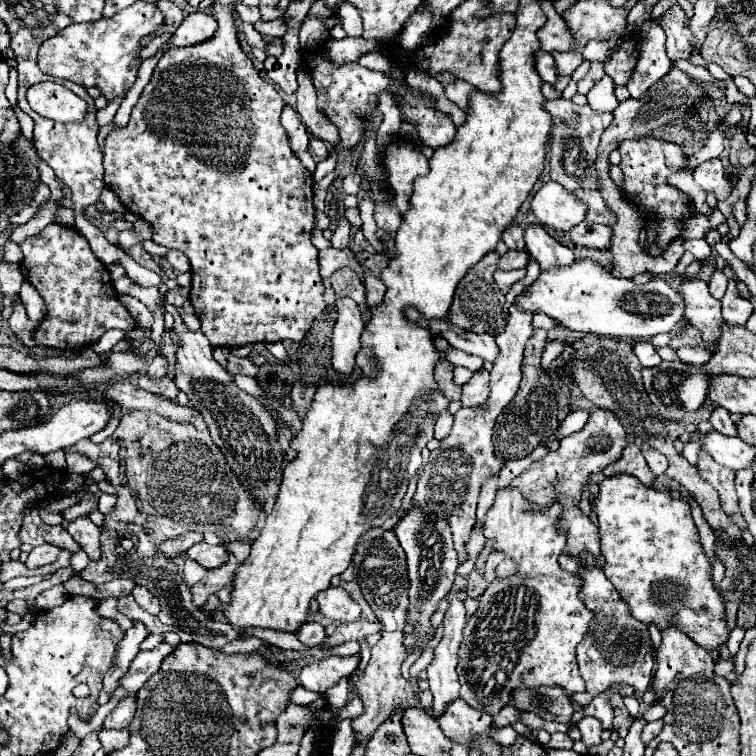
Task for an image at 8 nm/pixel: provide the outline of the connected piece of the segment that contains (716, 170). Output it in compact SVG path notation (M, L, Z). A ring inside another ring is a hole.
M709 159L701 165L697 165L693 171L693 177L695 177L697 185L701 185L705 191L715 193L717 201L727 199L733 191L727 181L727 175L725 175L725 165L719 159Z

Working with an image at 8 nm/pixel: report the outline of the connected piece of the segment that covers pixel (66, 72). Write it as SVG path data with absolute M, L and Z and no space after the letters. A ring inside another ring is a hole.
M135 1L131 7L119 11L111 19L99 19L93 23L75 23L65 27L55 37L47 39L39 49L39 69L47 75L69 79L83 87L97 87L101 95L111 103L115 97L125 97L137 81L139 65L143 63L139 41L151 35L165 23L163 13L155 3Z

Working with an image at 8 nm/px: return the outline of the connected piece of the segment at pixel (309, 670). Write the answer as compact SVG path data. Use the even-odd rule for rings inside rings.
M337 655L327 657L319 663L307 665L299 675L299 683L309 691L325 693L329 687L337 685L337 681L341 677L349 677L359 667L359 661L361 661L359 655L353 655L353 657L337 657Z

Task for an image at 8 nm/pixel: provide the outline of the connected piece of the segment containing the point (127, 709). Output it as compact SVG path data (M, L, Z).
M127 697L107 715L103 727L105 729L125 729L125 727L129 727L133 713L135 713L135 699Z

